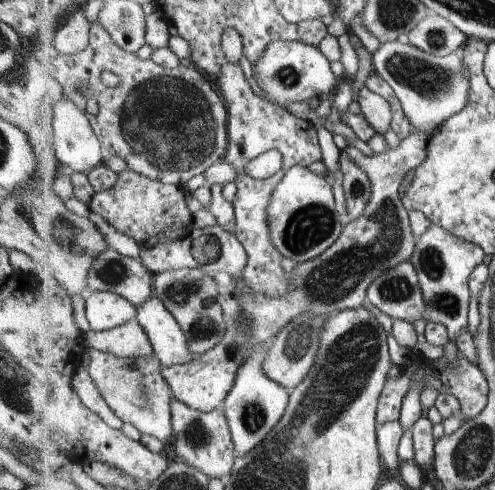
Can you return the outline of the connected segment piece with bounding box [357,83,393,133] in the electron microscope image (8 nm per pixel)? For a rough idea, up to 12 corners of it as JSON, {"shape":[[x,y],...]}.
{"shape":[[369,90],[358,93],[364,119],[378,133],[393,122],[391,104]]}

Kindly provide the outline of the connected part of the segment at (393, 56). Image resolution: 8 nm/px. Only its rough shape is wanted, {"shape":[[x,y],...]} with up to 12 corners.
{"shape":[[381,43],[374,71],[432,136],[469,104],[461,52]]}

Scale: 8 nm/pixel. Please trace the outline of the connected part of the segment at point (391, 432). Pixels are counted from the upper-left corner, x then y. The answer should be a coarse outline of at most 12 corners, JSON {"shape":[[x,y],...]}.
{"shape":[[399,420],[377,426],[381,462],[400,468],[405,430]]}

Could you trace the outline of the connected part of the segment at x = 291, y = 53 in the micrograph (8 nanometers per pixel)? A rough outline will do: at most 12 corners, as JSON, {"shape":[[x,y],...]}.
{"shape":[[277,40],[254,79],[271,103],[311,103],[342,83],[317,47]]}

